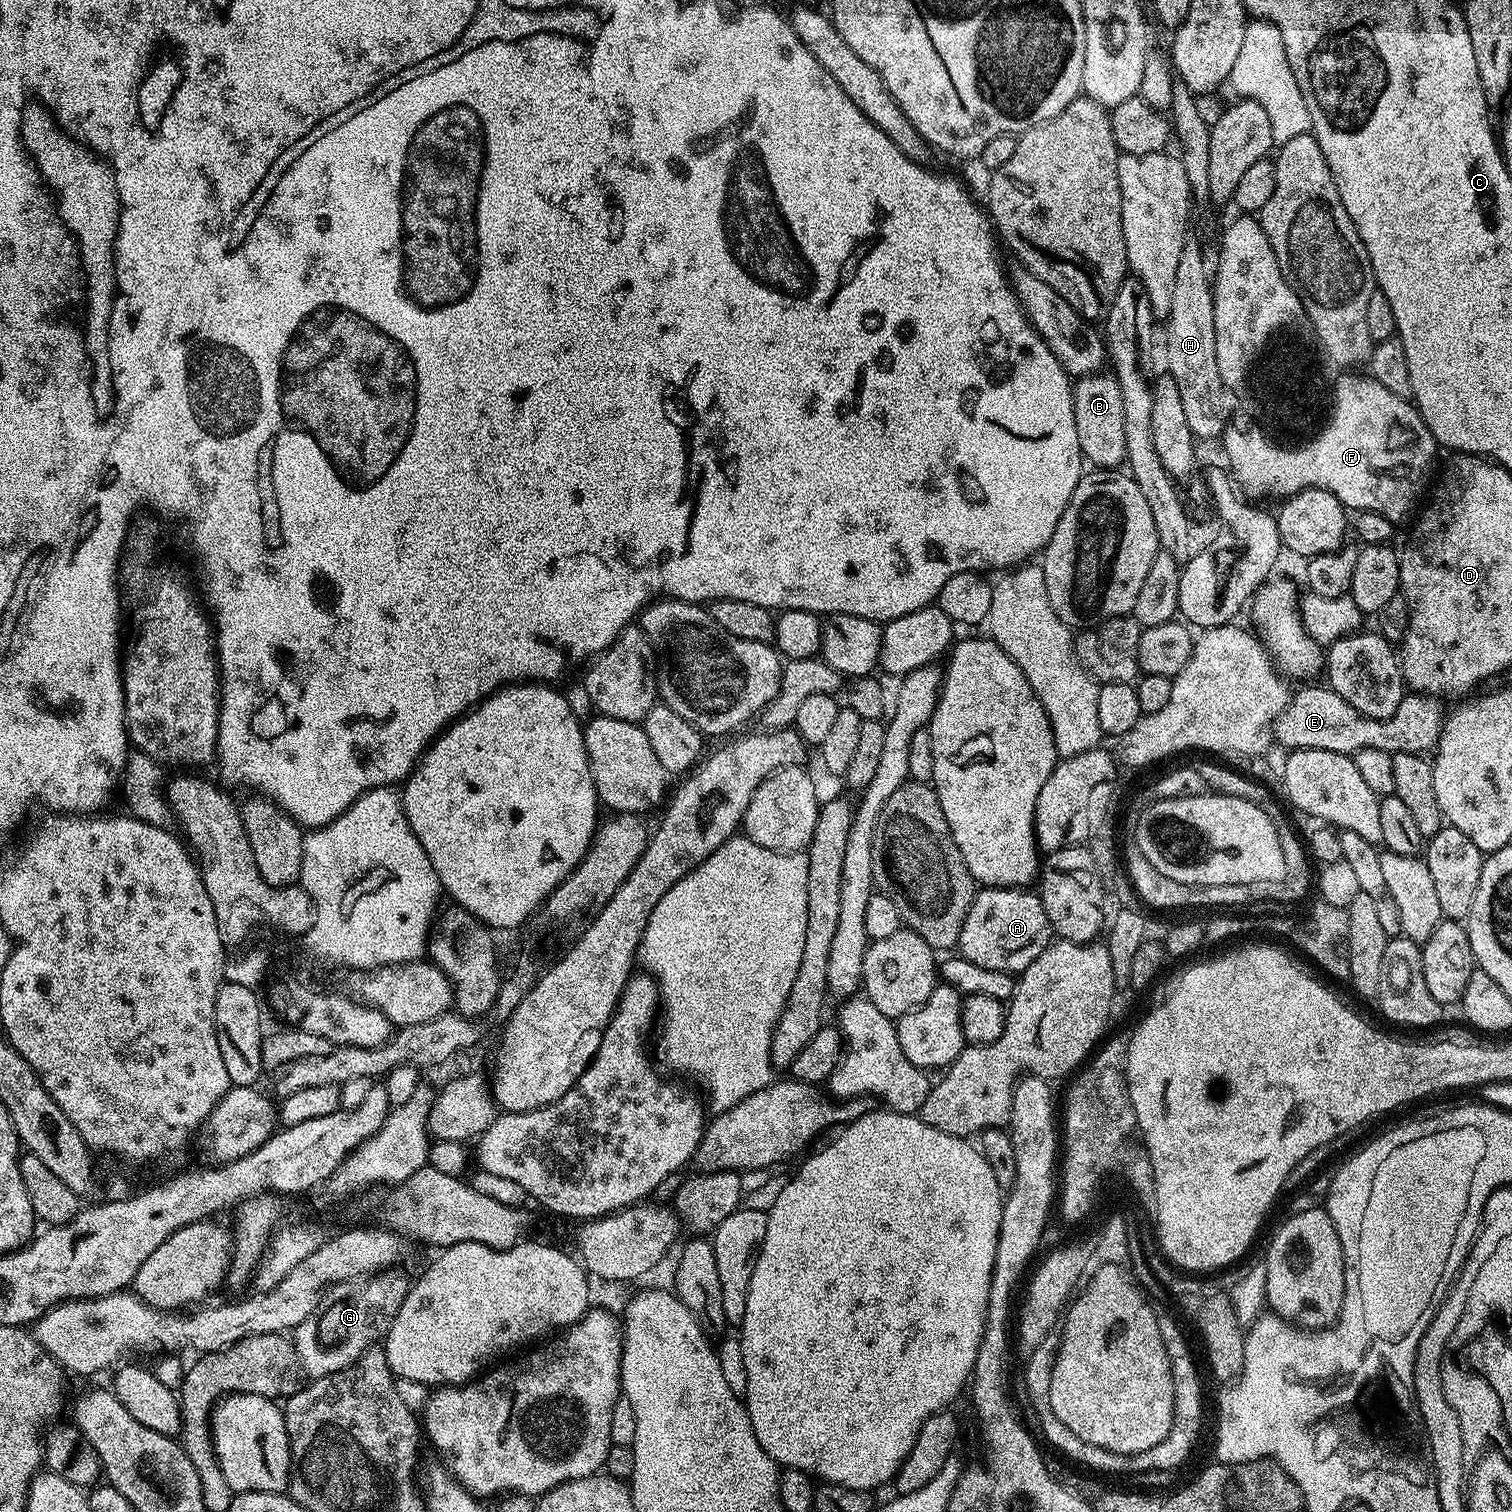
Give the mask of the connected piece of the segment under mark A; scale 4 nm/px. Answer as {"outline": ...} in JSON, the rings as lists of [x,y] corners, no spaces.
{"outline":[[[981,887],[970,902],[970,910],[962,922],[962,934],[958,945],[959,955],[965,956],[978,966],[986,966],[986,970],[1002,970],[1019,974],[1042,954],[1049,944],[1053,943],[1054,933],[1050,918],[1046,918],[1046,910],[1042,906],[1039,895],[1028,888],[989,888]]]}

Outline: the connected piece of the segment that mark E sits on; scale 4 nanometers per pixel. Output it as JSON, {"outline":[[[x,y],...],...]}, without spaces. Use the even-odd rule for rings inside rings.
{"outline":[[[1300,688],[1291,693],[1282,714],[1274,725],[1274,740],[1284,750],[1313,748],[1314,750],[1334,750],[1355,754],[1363,748],[1386,750],[1387,752],[1418,752],[1428,754],[1435,749],[1444,729],[1446,708],[1435,696],[1406,694],[1390,718],[1375,720],[1366,718],[1342,694],[1332,688]]]}

